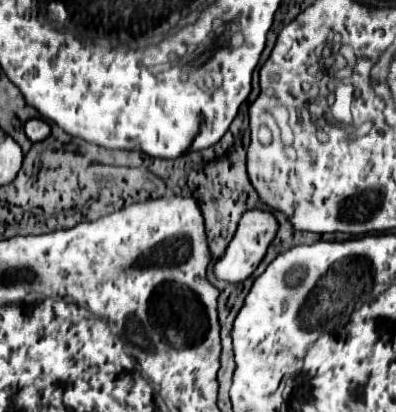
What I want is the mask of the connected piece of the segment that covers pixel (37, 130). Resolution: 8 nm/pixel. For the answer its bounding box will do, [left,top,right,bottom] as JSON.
[26,119,50,143]

